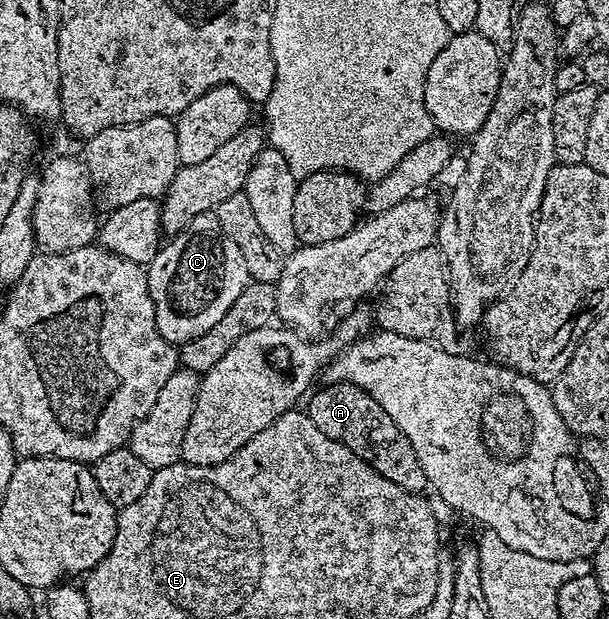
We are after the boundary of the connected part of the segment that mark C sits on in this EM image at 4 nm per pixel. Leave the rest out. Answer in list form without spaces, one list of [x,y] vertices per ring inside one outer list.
[[[212,212],[194,218],[184,231],[171,237],[146,271],[150,298],[154,298],[158,334],[177,346],[206,334],[210,326],[218,323],[222,314],[234,306],[238,294],[242,294],[250,282],[242,250],[226,238]]]

